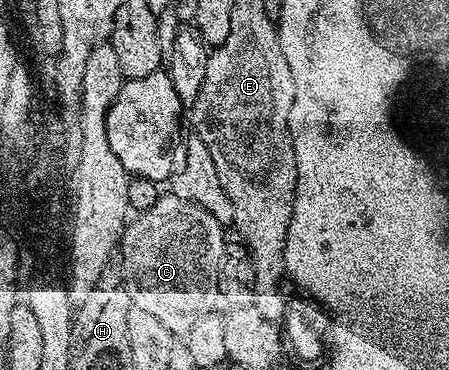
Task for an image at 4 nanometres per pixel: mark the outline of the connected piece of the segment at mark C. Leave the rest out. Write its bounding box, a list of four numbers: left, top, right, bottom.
[118,193,224,336]

